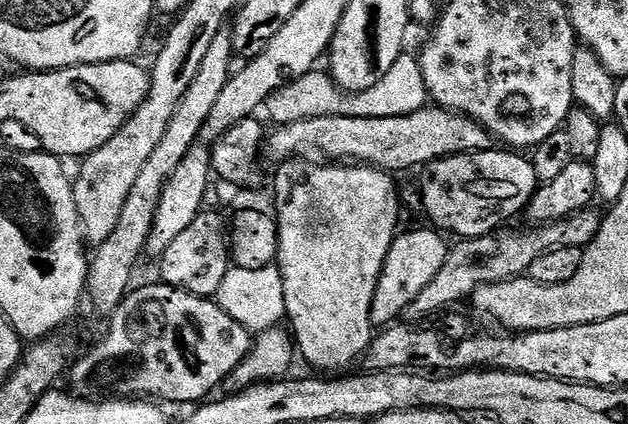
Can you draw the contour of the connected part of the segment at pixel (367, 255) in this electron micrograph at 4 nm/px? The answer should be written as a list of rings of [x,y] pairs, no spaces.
[[[295,158],[277,165],[274,176],[274,200],[278,203],[276,219],[278,223],[279,248],[276,267],[284,282],[285,319],[292,333],[297,351],[314,368],[319,368],[322,374],[338,374],[349,364],[363,359],[369,352],[371,343],[376,335],[370,322],[372,314],[372,298],[376,294],[376,286],[380,282],[380,274],[384,270],[384,262],[388,258],[388,250],[392,246],[395,236],[400,231],[398,215],[402,212],[402,204],[398,201],[398,188],[394,185],[395,177],[391,173],[383,172],[380,168],[372,168],[361,162],[318,162],[314,165],[310,158]]]

